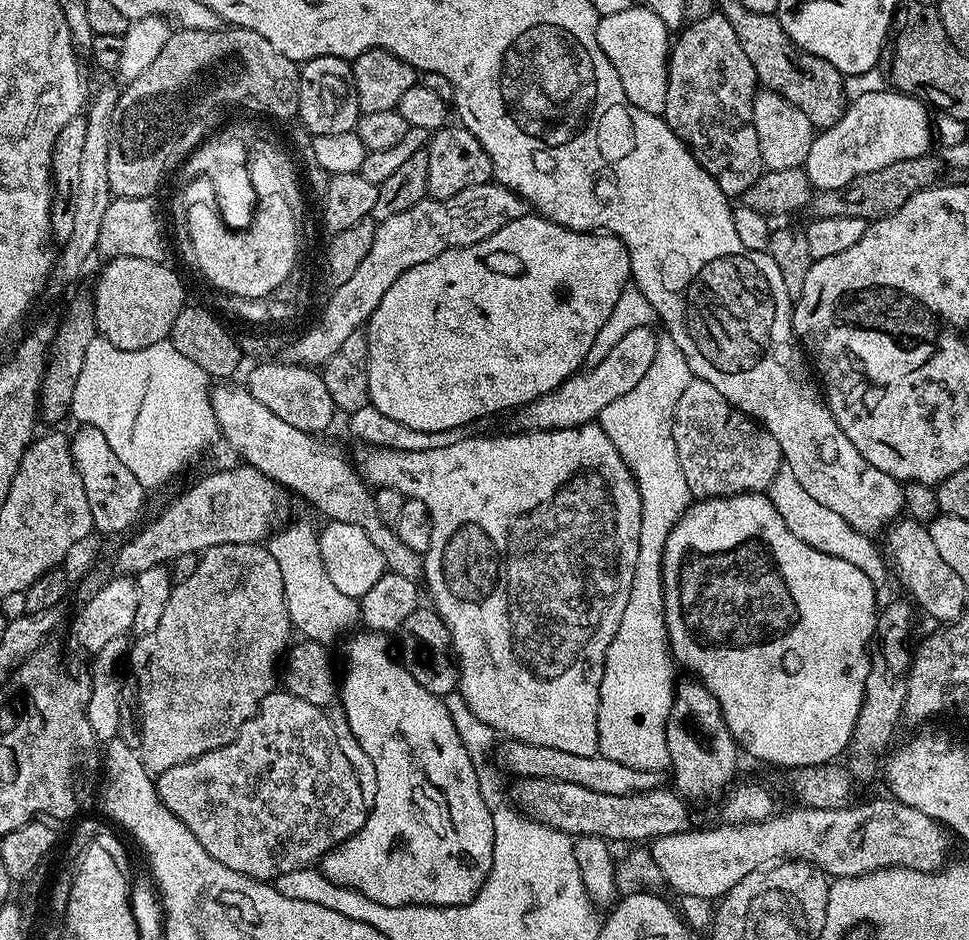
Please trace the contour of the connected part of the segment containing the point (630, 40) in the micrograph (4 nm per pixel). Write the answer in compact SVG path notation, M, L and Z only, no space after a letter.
M633 6L621 10L619 14L600 17L596 33L602 54L606 54L614 70L618 70L618 78L622 78L622 90L626 90L626 98L650 114L663 116L668 85L669 29L645 8Z

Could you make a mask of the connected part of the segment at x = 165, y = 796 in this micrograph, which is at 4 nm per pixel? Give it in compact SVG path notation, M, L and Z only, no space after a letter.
M283 690L266 694L266 698L262 698L256 713L245 722L242 730L238 730L236 737L226 746L218 750L210 750L190 762L182 762L170 770L161 772L155 777L155 781L156 793L160 795L160 801L164 803L166 810L170 810L170 814L177 816L186 826L186 830L190 830L190 834L198 838L198 842L202 844L202 850L206 850L210 858L218 858L222 866L230 866L230 870L238 870L238 874L265 882L274 882L282 874L290 874L290 870L313 867L323 860L331 848L351 838L363 826L364 819L368 816L368 809L362 804L358 779L354 776L354 769L349 759L346 758L342 741L336 736L335 726L331 722L329 713Z

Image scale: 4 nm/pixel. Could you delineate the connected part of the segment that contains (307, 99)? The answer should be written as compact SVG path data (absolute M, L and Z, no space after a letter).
M323 56L303 61L299 69L298 120L302 127L312 136L353 131L362 113L351 63L337 56Z

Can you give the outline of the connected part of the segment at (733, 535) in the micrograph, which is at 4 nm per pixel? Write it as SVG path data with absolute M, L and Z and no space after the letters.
M743 492L737 496L700 498L684 511L682 518L674 526L674 530L670 530L670 538L666 538L666 550L662 554L662 582L664 583L664 625L668 628L668 642L673 661L679 667L681 664L688 671L685 673L691 674L695 679L699 680L704 685L704 689L715 698L716 707L719 708L721 716L724 717L724 724L728 727L728 733L732 735L737 745L743 751L745 748L754 759L765 760L768 764L777 764L781 770L787 770L790 768L801 768L802 766L814 766L815 764L831 764L837 759L836 755L840 751L841 755L847 749L854 734L854 722L858 722L858 710L862 710L862 698L864 697L868 661L870 659L870 641L878 615L874 586L870 582L870 578L866 578L866 574L862 570L858 570L858 566L850 566L850 562L842 562L830 554L822 554L818 550L814 550L814 546L806 546L806 542L802 542L798 538L794 538L794 534L790 534L786 522L782 522L779 507L773 504L767 495L759 492Z

